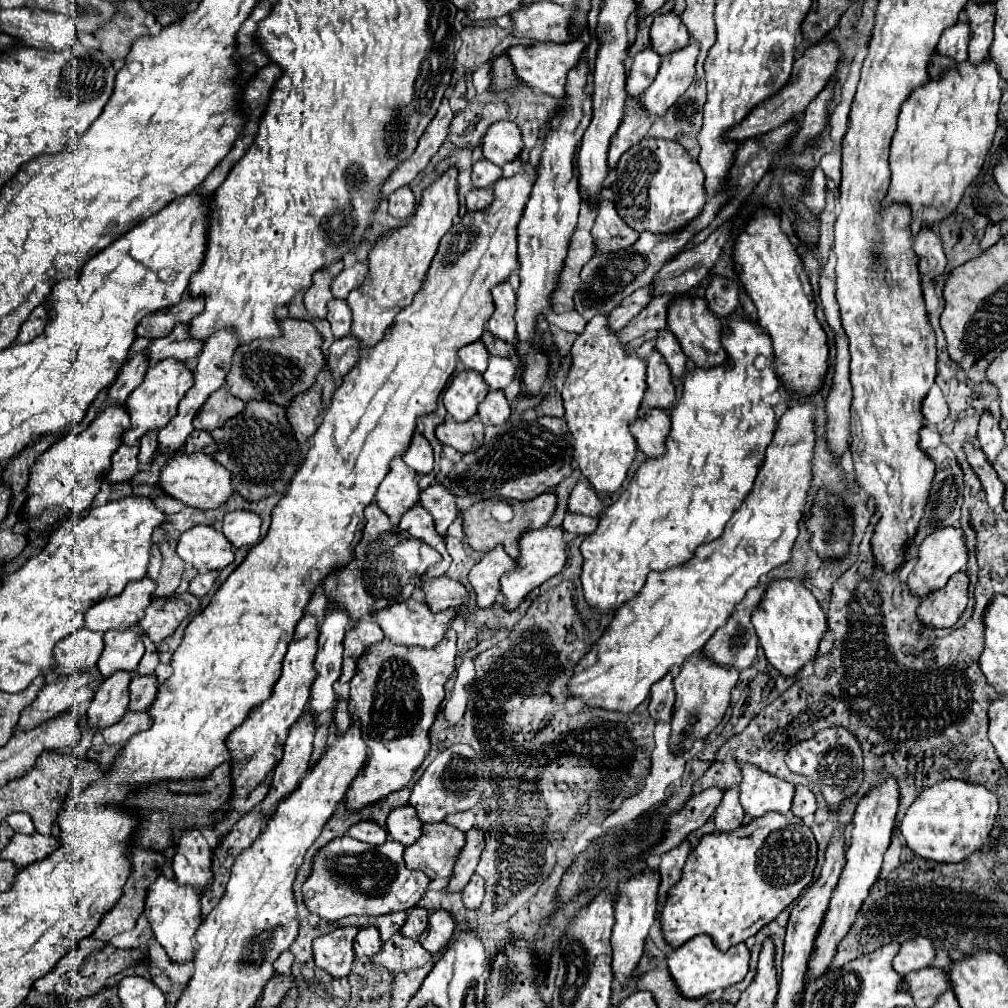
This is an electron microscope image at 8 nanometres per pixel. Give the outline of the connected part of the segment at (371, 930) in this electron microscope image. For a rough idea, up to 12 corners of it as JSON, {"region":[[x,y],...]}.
{"region":[[361,927],[353,941],[357,957],[381,949],[377,927]]}

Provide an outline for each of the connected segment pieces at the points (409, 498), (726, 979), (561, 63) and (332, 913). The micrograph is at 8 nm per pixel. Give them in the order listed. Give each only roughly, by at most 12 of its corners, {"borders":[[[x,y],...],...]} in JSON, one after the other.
{"borders":[[[393,459],[377,489],[379,509],[397,525],[419,505],[415,473]],[[697,935],[667,957],[685,997],[739,983],[751,951]],[[581,39],[513,45],[517,75],[565,99],[567,73],[583,57]],[[371,819],[315,853],[301,889],[329,923],[413,909],[431,879]]]}

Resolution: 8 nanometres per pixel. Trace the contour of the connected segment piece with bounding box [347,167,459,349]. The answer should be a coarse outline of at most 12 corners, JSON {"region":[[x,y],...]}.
{"region":[[457,169],[369,253],[353,289],[351,335],[377,345],[421,291],[459,211]]}

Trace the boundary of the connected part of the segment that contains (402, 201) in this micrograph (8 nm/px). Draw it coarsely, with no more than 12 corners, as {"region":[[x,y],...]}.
{"region":[[409,187],[389,195],[389,213],[407,221],[415,211]]}

